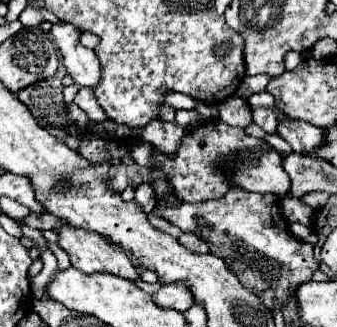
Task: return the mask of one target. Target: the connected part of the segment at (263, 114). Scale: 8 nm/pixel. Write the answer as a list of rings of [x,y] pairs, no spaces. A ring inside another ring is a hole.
[[[253,107],[253,123],[257,123],[267,133],[275,133],[277,127],[277,115],[269,107]]]

